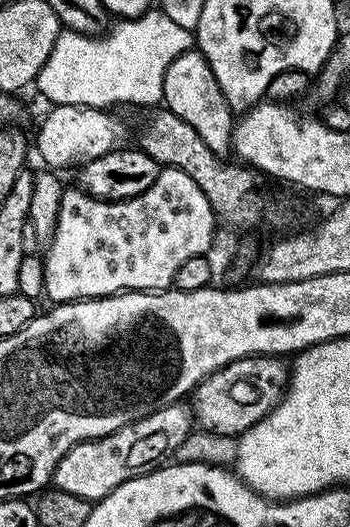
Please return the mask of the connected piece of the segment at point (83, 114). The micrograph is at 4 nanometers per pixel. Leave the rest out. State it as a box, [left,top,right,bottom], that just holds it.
[36,104,125,171]

